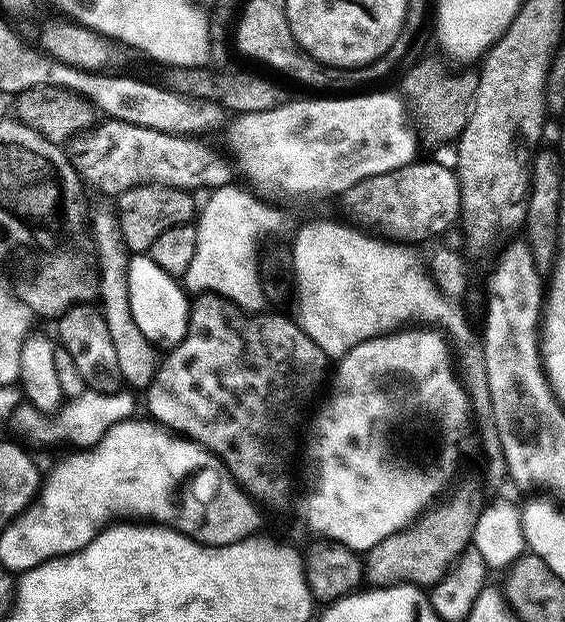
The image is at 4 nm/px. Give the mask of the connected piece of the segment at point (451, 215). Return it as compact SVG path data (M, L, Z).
M414 160L411 165L389 173L371 175L340 194L344 220L350 226L368 231L393 243L425 241L432 233L441 233L458 220L461 212L461 192L456 172L437 161Z

